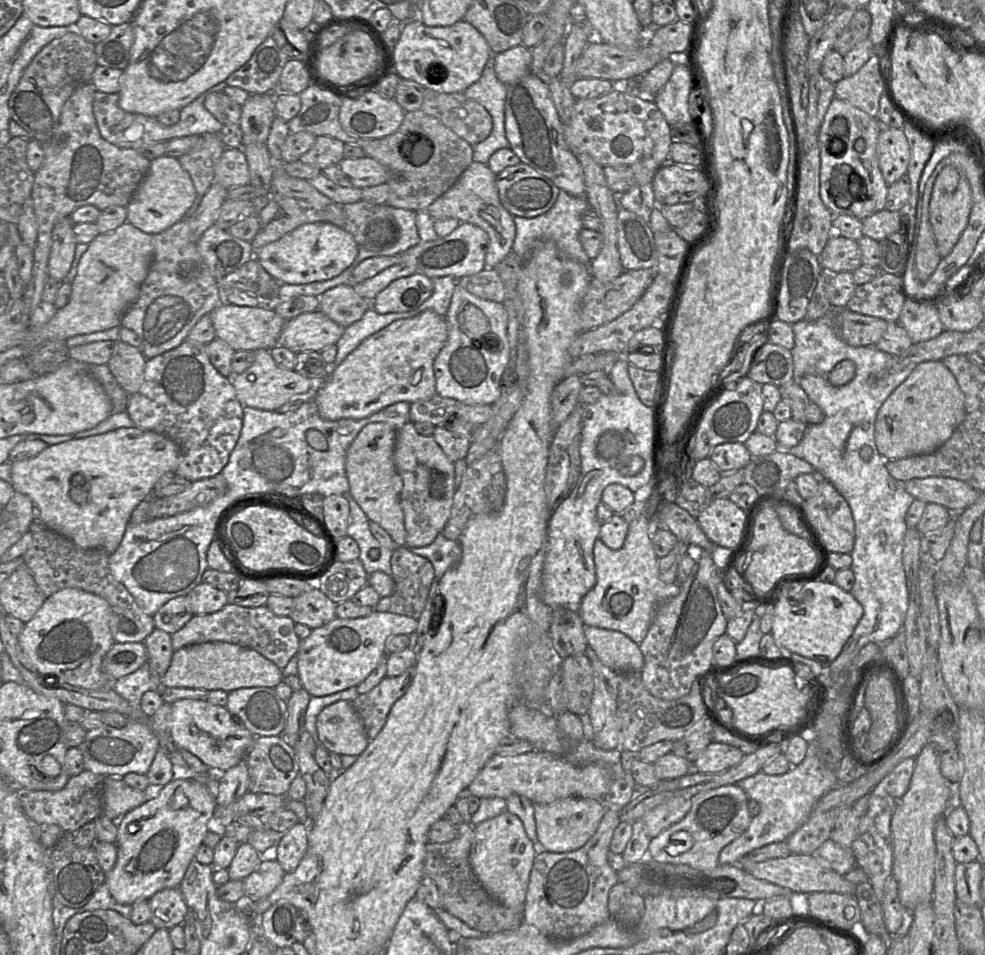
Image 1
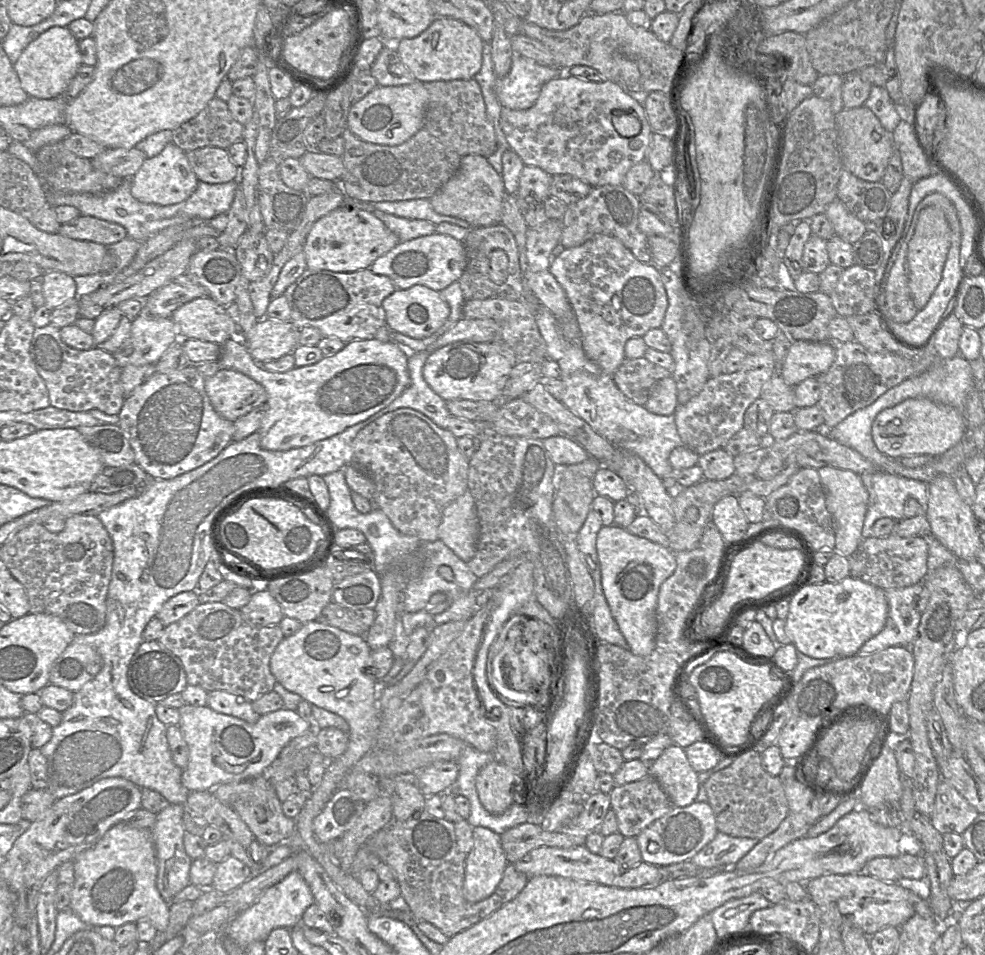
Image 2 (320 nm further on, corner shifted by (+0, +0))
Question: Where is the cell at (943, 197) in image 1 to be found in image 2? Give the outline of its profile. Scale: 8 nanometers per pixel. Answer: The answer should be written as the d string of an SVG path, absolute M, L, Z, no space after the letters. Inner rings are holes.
M928 206L921 210L913 237L908 244L907 255L909 287L911 290L912 299L918 310L921 310L926 306L933 292L938 286L942 277L944 264L946 262L950 246L951 229L944 215L944 212L940 208L935 206Z

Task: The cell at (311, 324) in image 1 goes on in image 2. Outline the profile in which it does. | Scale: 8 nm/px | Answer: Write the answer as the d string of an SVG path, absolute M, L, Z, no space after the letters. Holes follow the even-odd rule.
M263 318L247 333L244 344L256 362L264 363L292 353L298 340L299 328L291 321Z

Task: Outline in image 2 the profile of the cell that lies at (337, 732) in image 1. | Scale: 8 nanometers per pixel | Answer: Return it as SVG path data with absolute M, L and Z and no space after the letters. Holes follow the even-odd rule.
M185 704L179 708L179 714L178 726L189 748L189 760L183 769L181 782L190 792L212 791L221 784L240 782L262 775L290 740L311 729L310 723L297 711L284 707L261 715L255 723L248 723L234 716L216 712L208 706Z

